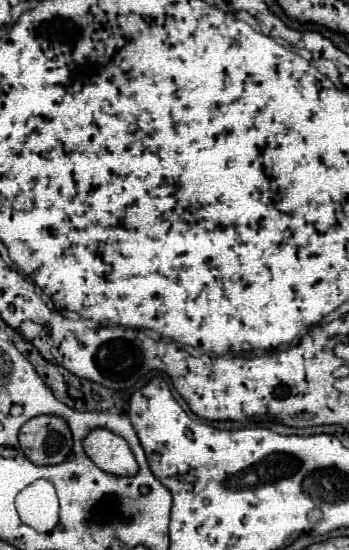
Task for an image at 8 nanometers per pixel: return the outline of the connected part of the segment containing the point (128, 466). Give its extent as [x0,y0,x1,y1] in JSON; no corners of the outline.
[83,429,139,477]

